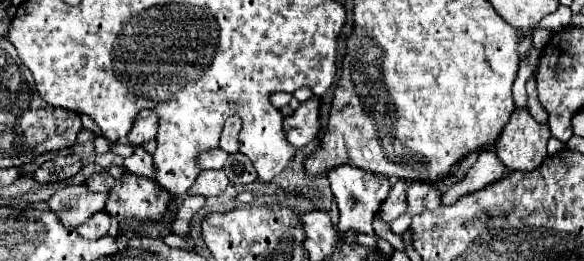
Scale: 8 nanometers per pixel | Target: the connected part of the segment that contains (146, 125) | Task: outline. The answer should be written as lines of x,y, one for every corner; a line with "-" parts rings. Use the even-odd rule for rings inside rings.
143,110
135,124
133,130
129,132
129,142
131,146
139,146
143,142
149,142
157,136
157,114
153,110

